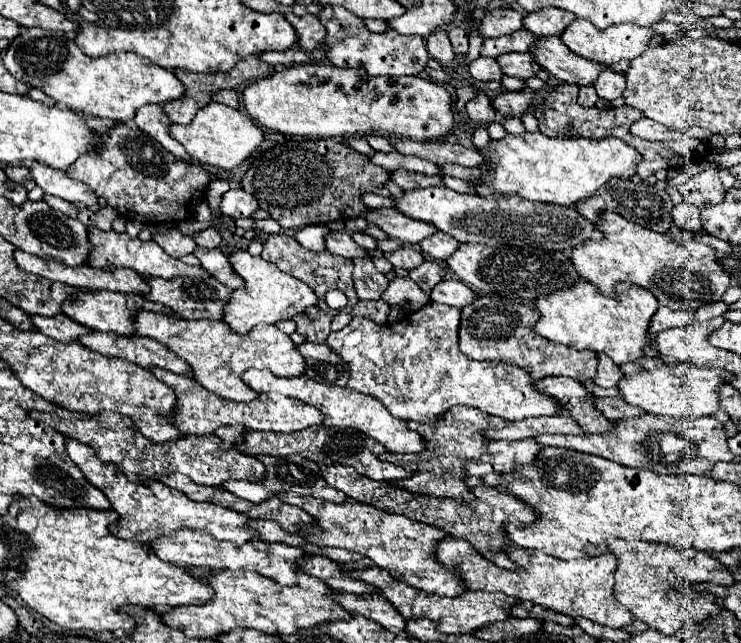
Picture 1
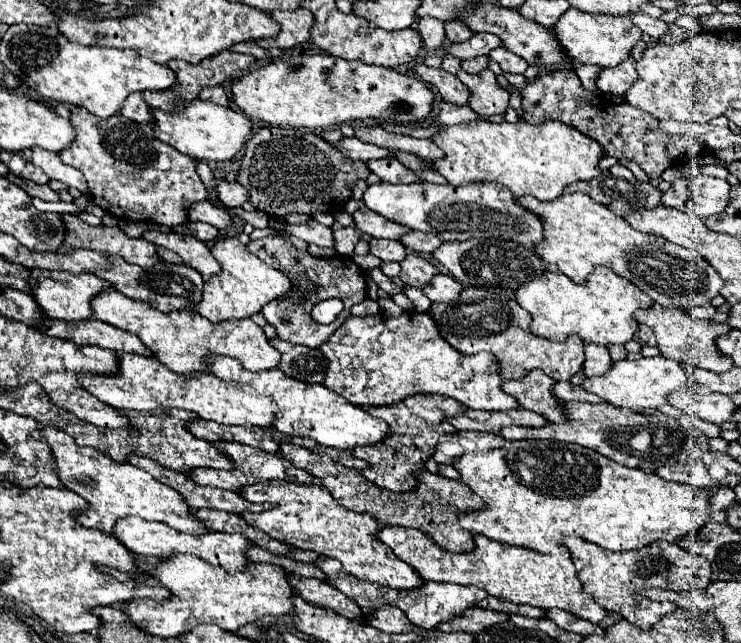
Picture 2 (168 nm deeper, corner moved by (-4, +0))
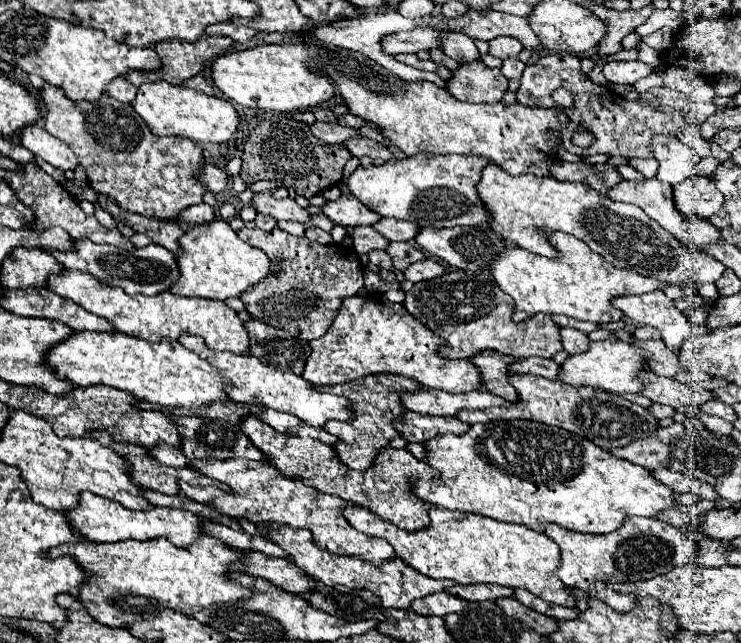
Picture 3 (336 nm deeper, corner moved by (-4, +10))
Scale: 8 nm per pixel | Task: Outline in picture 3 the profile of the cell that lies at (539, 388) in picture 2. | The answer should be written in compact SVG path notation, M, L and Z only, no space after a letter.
M485 350L481 354L477 354L475 358L471 358L471 362L481 370L481 380L483 380L483 386L497 394L497 396L503 396L507 398L509 402L517 400L517 392L515 388L509 384L509 376L513 374L509 370L509 366L513 362L517 362L515 358L511 356L505 356L501 352L493 352L493 350Z

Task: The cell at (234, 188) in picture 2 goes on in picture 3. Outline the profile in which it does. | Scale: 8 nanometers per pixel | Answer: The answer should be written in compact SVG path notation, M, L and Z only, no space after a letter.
M211 164L205 166L205 170L201 172L199 180L203 180L203 182L207 184L207 190L213 192L213 194L223 192L223 190L227 188L227 184L229 184L229 176L227 176L227 172L221 170L221 168L217 168L217 166L211 166Z

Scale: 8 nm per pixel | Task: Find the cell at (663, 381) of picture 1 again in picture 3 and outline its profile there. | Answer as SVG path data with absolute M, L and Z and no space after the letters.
M591 342L589 350L585 354L569 356L563 362L563 372L561 372L561 382L571 384L571 386L593 386L601 388L605 392L613 394L627 394L627 392L641 392L643 384L639 374L649 370L647 360L651 360L651 352L625 344L625 342Z

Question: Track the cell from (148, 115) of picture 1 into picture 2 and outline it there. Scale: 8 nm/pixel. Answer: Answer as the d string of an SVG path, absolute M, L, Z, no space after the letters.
M133 92L133 94L129 94L129 98L125 98L125 102L121 106L121 114L135 122L145 122L145 124L151 122L149 106L145 104L145 100L139 92Z

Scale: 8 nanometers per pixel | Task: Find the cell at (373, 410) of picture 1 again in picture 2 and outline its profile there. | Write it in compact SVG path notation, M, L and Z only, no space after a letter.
M207 354L205 356L207 370L221 378L221 380L233 380L253 386L257 392L271 396L279 406L279 420L273 420L273 428L277 428L281 434L287 436L301 436L301 438L313 438L323 446L331 448L353 448L361 444L377 444L385 434L389 432L387 424L379 418L373 418L365 410L353 406L351 402L345 402L339 394L333 394L321 384L305 384L297 382L289 376L285 376L281 370L261 370L261 372L249 372L245 370L237 360L221 356L221 354Z

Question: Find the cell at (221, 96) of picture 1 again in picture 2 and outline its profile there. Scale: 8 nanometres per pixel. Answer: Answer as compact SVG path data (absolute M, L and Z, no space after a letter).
M211 86L211 88L201 90L199 100L211 100L211 102L215 102L219 106L229 106L229 98L227 98L227 94L225 94L225 90L221 86Z

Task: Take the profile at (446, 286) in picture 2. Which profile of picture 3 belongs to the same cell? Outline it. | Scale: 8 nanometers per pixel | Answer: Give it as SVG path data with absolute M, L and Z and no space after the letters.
M425 258L425 260L411 264L403 274L405 274L405 280L409 282L421 282L421 280L433 280L437 276L443 276L445 268L437 260Z

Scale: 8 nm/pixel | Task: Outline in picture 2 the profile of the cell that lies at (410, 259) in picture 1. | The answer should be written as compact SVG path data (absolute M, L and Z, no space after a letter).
M371 238L369 240L369 254L377 256L383 262L387 262L387 260L401 262L401 258L407 256L407 250L397 240L377 240L377 238Z

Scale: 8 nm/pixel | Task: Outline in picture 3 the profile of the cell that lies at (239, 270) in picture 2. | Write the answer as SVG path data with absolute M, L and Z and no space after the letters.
M221 218L191 228L179 242L183 248L183 252L177 256L181 278L177 284L173 284L171 290L179 296L199 296L213 300L239 298L247 288L259 284L271 272L269 256L263 250L245 244Z

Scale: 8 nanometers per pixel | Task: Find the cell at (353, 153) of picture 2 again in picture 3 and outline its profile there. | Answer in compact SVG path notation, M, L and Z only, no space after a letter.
M315 122L311 126L311 132L319 138L325 140L327 144L343 144L349 138L359 136L359 132L355 128L349 126L341 126L341 124L327 124L327 122Z

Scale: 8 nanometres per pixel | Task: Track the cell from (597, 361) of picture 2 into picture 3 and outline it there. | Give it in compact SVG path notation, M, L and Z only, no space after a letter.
M563 328L561 332L563 336L563 348L567 354L581 354L589 348L589 336L581 330L573 330L573 328Z

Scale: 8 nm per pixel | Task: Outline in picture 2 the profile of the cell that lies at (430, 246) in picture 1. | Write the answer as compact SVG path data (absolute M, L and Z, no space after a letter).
M407 232L401 238L397 238L397 242L401 242L407 252L411 250L427 256L441 244L441 240L435 234L425 234L425 232Z

